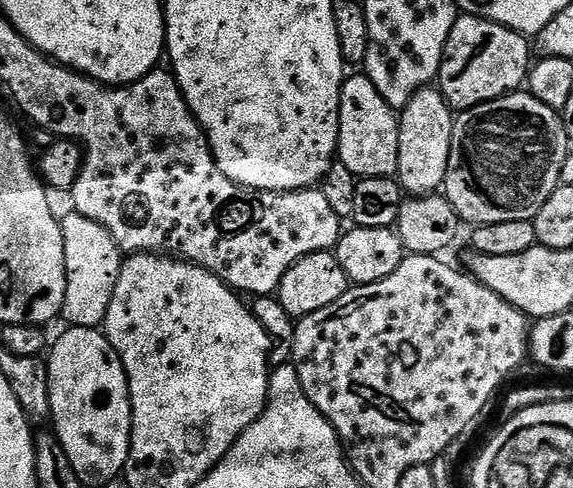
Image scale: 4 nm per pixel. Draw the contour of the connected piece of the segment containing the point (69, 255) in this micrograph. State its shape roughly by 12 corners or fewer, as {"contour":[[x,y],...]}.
{"contour":[[63,215],[69,327],[103,327],[122,252],[110,232]]}

